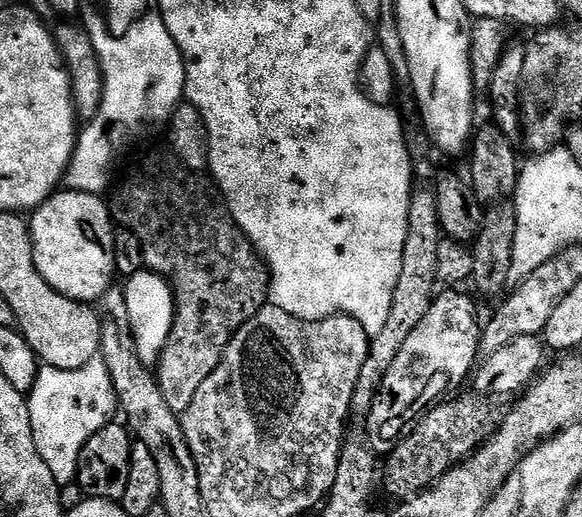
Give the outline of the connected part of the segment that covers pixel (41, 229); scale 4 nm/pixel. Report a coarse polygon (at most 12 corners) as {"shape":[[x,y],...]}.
{"shape":[[59,190],[29,216],[33,262],[53,291],[102,301],[113,212]]}

